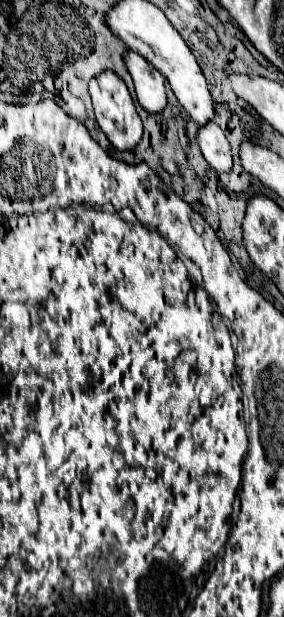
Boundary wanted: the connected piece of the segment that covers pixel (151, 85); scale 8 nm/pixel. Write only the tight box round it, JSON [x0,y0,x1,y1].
[124,50,166,112]

